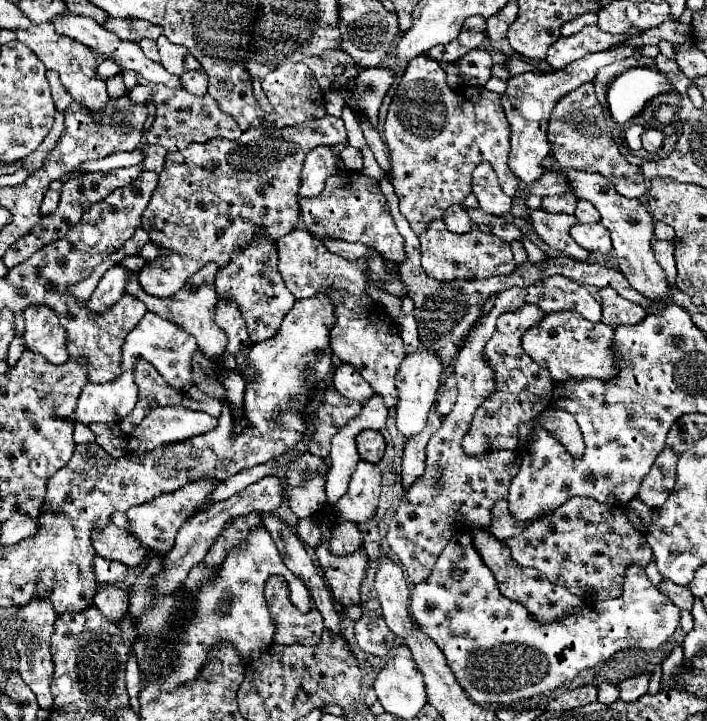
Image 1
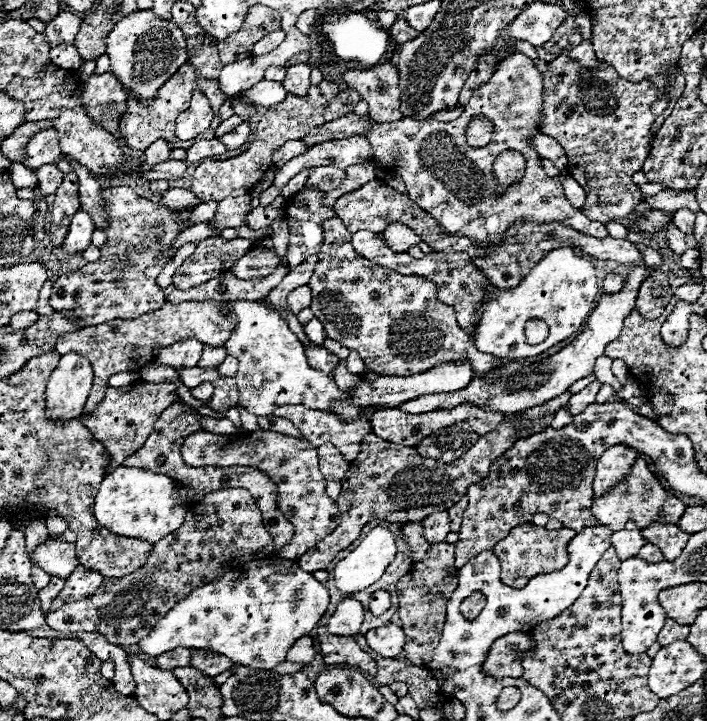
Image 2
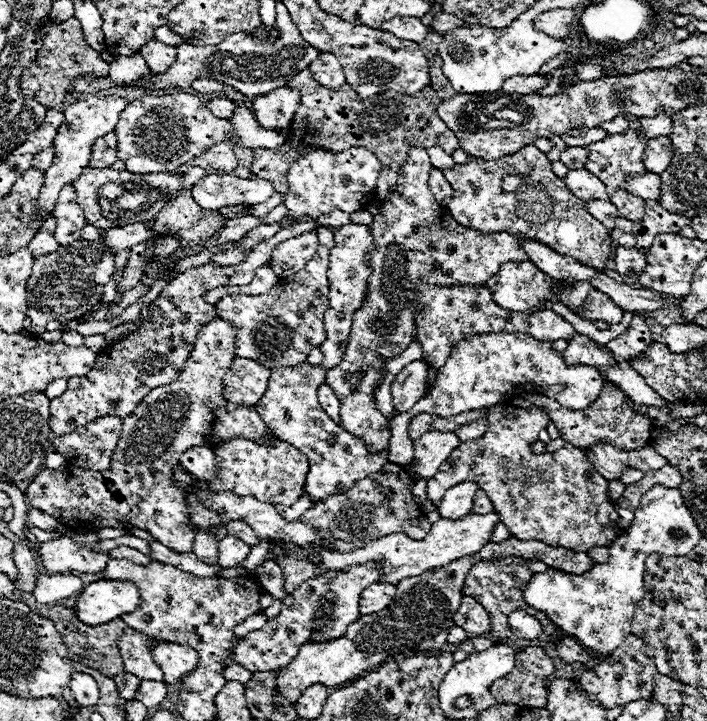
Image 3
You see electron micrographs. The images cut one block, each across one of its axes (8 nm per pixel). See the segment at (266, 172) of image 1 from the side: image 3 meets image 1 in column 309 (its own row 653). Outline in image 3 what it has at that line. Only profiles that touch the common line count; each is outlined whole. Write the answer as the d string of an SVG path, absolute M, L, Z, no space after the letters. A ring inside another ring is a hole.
M126 628L120 636L120 656L124 662L124 670L138 676L140 680L156 680L160 682L162 670L152 658L152 648L162 644L162 640L150 638L142 632L134 632L134 628Z

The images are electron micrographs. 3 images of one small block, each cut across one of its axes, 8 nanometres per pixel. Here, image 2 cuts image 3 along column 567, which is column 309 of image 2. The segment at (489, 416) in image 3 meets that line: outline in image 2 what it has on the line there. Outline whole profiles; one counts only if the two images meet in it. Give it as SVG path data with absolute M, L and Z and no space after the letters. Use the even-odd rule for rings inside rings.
M256 430L250 434L238 432L228 436L194 432L184 438L180 452L186 466L254 466L266 472L278 484L278 508L294 524L292 540L278 552L282 558L298 560L298 556L318 544L318 540L324 540L340 524L340 510L324 490L326 480L318 470L318 456L314 452L314 446L308 442L268 430Z

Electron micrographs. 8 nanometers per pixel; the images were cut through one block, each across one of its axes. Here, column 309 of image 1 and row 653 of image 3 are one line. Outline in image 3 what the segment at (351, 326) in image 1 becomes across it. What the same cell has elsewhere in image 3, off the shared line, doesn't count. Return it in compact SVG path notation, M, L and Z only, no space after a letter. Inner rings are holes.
M368 562L368 564L354 564L346 566L338 572L326 572L318 578L302 582L284 602L282 610L276 618L272 618L266 628L258 632L246 634L232 650L232 662L244 666L250 672L266 672L266 670L280 670L296 658L300 646L310 642L328 642L346 632L346 628L360 618L358 600L362 588L372 582L382 580L382 564Z

